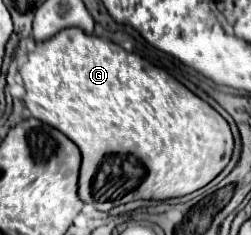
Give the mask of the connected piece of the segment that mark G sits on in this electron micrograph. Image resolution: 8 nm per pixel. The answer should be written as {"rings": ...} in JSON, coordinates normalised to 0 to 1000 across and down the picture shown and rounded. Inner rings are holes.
{"rings":[[[255,123],[231,149],[215,149],[207,166],[175,174],[175,183],[151,183],[143,209],[127,226],[112,226],[112,260],[80,285],[80,319],[88,319],[96,370],[104,370],[96,447],[120,464],[127,498],[143,498],[167,523],[191,523],[199,540],[215,540],[215,549],[247,557],[255,574],[271,574],[279,600],[295,600],[311,617],[311,634],[327,643],[311,830],[319,830],[319,847],[335,864],[375,872],[390,898],[438,898],[462,872],[486,872],[486,864],[510,864],[510,855],[542,855],[542,847],[622,847],[622,855],[645,855],[645,847],[693,847],[693,838],[757,830],[757,821],[805,804],[813,787],[829,787],[908,702],[908,685],[924,668],[932,583],[924,583],[908,515],[861,464],[845,464],[821,430],[781,413],[757,379],[741,379],[717,345],[701,345],[653,294],[606,277],[598,260],[582,260],[574,243],[558,243],[542,226],[494,217],[478,191],[462,191],[446,174],[414,174],[398,157],[343,149],[319,123]]]}

